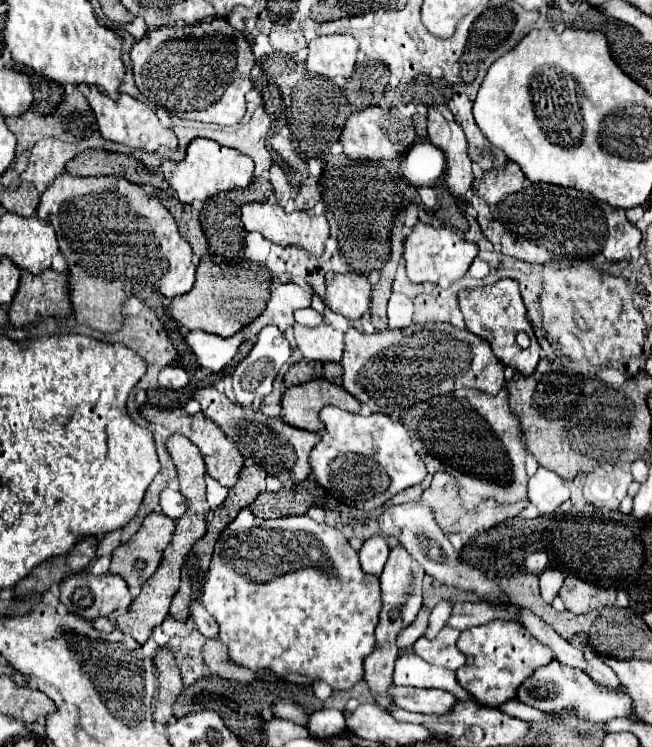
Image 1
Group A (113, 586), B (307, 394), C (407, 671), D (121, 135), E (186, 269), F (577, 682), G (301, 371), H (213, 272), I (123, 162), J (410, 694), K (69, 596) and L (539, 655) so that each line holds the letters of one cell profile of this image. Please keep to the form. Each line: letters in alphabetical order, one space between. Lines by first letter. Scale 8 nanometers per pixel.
A K
B
C
D
E
F
G
H
I
J
L

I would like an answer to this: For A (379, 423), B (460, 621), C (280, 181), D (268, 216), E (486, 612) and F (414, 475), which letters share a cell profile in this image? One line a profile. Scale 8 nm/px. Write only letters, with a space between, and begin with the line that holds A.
A F
B E
C
D

